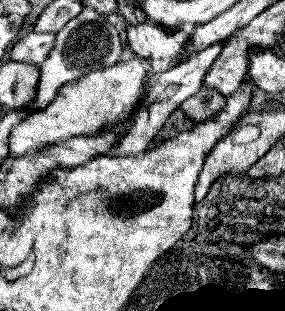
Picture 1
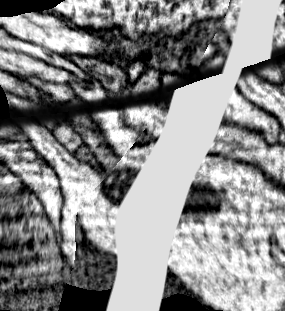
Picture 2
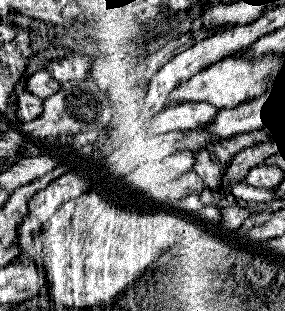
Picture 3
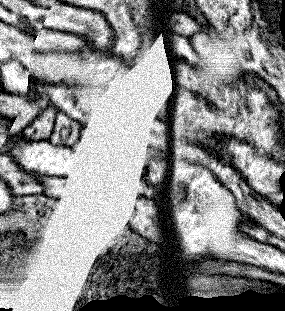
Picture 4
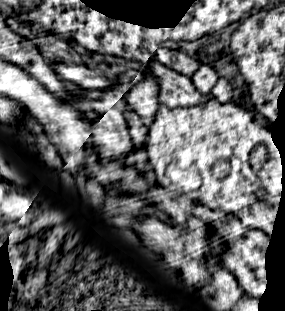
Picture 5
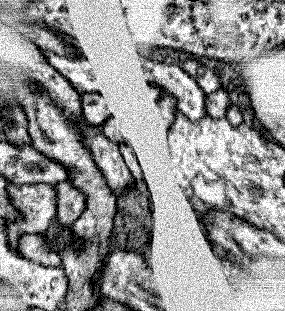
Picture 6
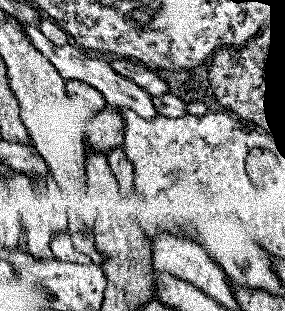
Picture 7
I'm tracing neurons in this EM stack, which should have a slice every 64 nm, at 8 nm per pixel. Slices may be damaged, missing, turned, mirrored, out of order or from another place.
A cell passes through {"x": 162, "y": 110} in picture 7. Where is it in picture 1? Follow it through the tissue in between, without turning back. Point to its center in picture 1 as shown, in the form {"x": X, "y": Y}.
{"x": 33, "y": 49}

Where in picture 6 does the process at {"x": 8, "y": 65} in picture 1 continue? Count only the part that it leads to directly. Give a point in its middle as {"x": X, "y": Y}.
{"x": 233, "y": 114}

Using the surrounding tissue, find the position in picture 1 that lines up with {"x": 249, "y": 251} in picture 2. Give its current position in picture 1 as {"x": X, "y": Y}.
{"x": 59, "y": 255}

